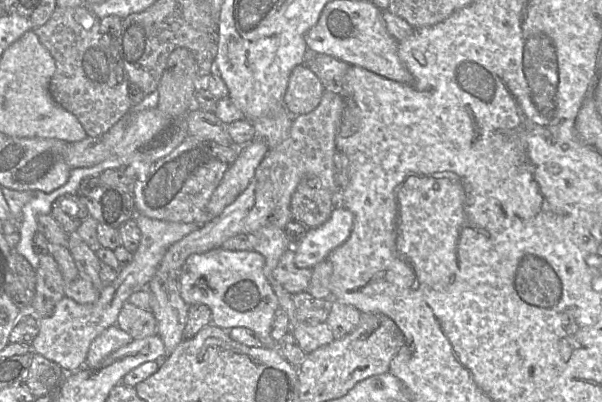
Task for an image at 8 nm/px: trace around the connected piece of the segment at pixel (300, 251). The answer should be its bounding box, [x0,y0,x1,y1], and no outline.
[295,204,353,268]

